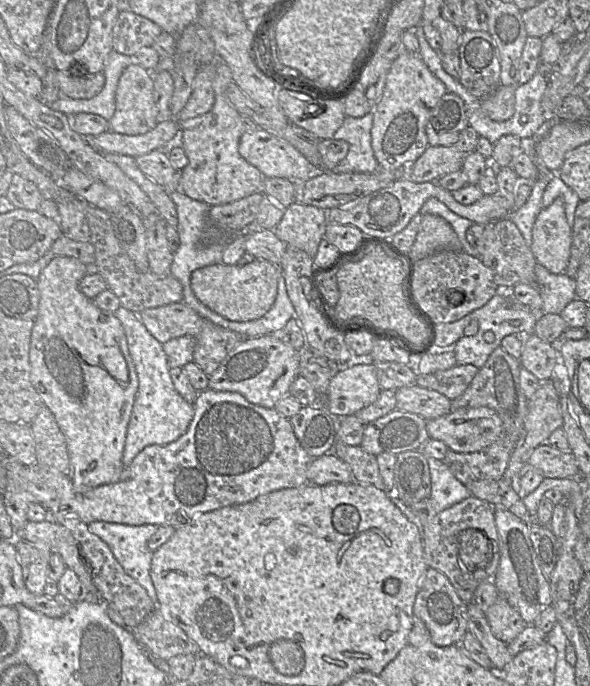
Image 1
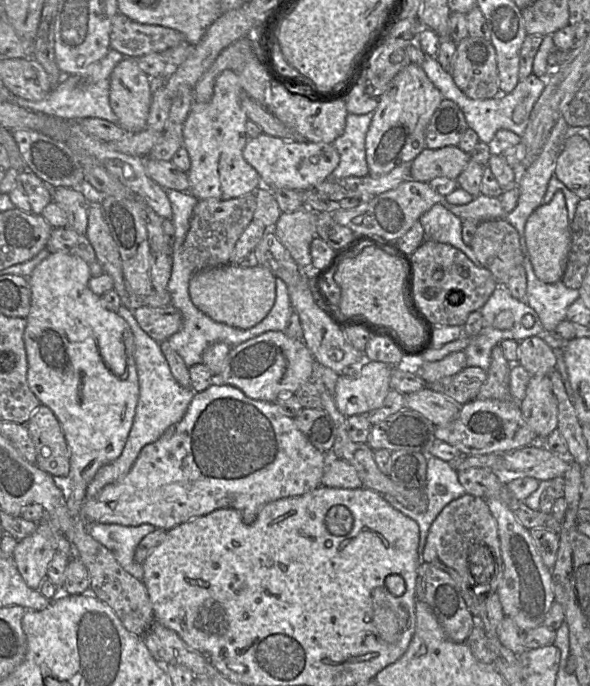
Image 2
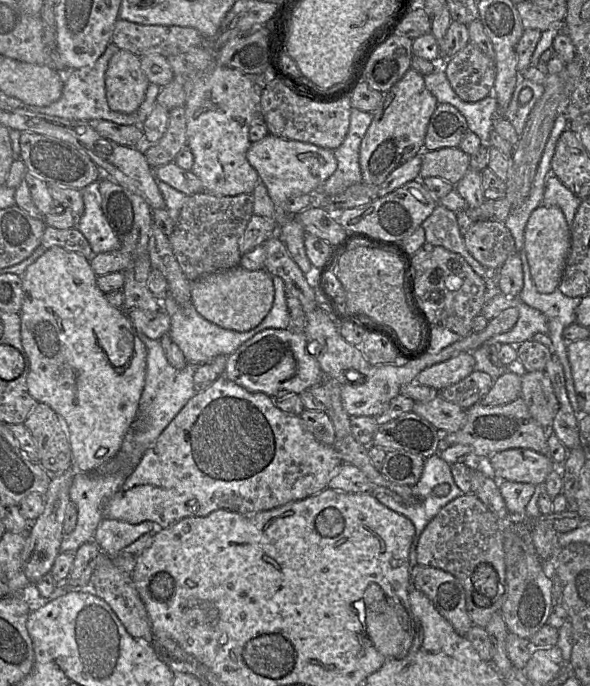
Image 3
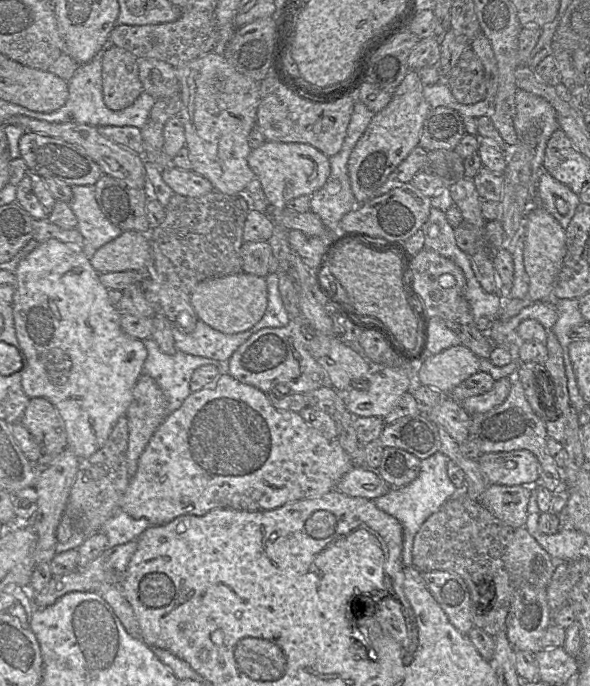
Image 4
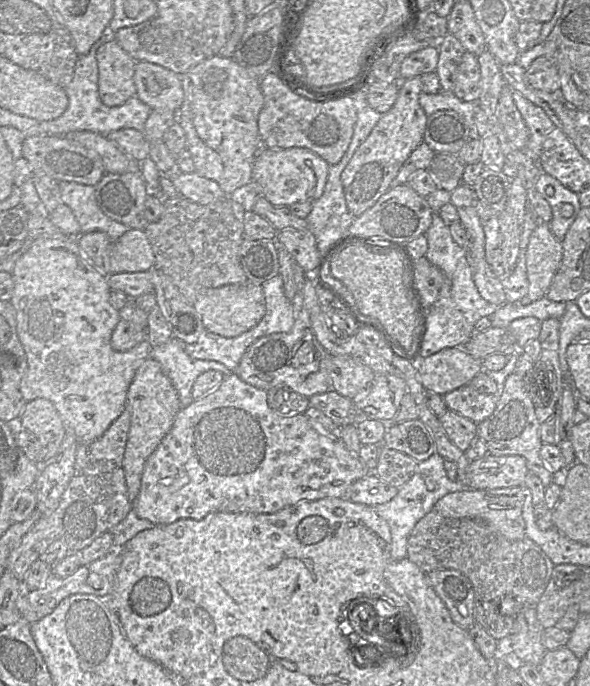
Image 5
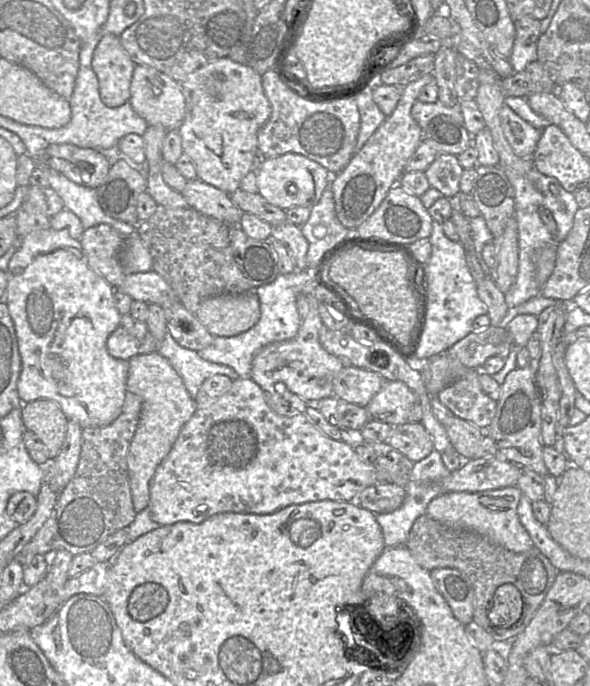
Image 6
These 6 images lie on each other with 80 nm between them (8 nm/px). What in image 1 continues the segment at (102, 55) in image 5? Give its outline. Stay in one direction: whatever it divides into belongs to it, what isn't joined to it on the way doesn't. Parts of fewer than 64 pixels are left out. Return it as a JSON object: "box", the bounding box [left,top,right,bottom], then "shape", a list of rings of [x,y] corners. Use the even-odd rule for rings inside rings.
{"box":[108,63,158,135],"shape":[[[137,63],[126,67],[118,81],[115,113],[108,121],[109,131],[141,135],[152,130],[158,124],[153,90],[151,71]]]}

